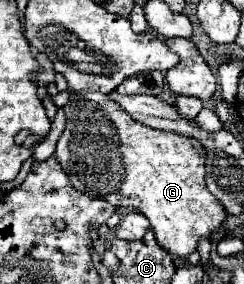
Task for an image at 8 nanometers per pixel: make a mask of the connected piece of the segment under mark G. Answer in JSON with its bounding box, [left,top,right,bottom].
[56,90,226,258]

